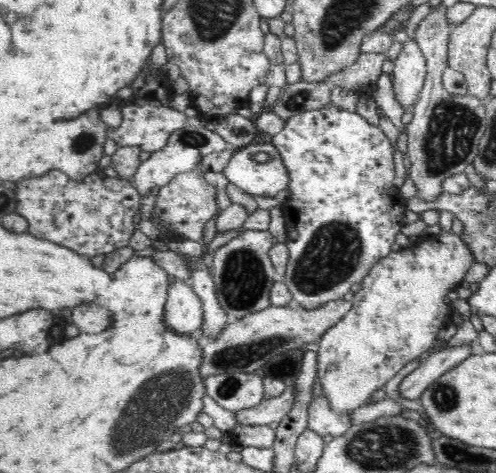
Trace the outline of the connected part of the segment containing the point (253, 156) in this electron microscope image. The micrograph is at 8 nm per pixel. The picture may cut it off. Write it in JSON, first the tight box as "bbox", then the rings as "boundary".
{"bbox":[223,143,286,198],"boundary":[[[252,143],[234,149],[223,173],[230,183],[250,195],[272,198],[278,192],[286,192],[286,169],[270,143]]]}

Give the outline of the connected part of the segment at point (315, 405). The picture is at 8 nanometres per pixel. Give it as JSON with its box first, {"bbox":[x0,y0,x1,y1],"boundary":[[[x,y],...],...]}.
{"bbox":[308,395,350,437],"boundary":[[[324,395],[315,398],[309,405],[308,426],[321,437],[344,434],[350,428],[350,419],[350,414],[334,413]]]}

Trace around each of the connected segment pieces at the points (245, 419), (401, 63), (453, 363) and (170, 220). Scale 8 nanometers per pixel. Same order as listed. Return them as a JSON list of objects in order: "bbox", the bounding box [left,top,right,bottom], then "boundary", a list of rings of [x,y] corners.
[{"bbox":[235,386,296,426],"boundary":[[[286,386],[283,394],[278,397],[265,399],[252,409],[245,409],[235,414],[237,424],[263,424],[268,426],[272,422],[279,423],[288,414],[296,402],[296,386]]]},{"bbox":[392,38,426,113],"boundary":[[[409,38],[393,62],[392,86],[395,98],[409,113],[424,84],[426,57],[415,39]]]},{"bbox":[399,343,479,401],"boundary":[[[477,343],[474,347],[471,344],[462,344],[462,346],[445,348],[432,353],[422,360],[414,372],[402,380],[399,385],[401,396],[416,401],[434,380],[440,379],[447,371],[453,370],[464,359],[471,358],[471,354],[476,352],[479,352]]]},{"bbox":[155,171,218,243],"boundary":[[[198,171],[180,172],[174,178],[162,186],[156,194],[155,216],[165,222],[165,226],[173,226],[173,232],[177,238],[195,240],[202,243],[204,238],[204,226],[218,218],[218,206],[216,205],[216,187],[208,183]]]}]

